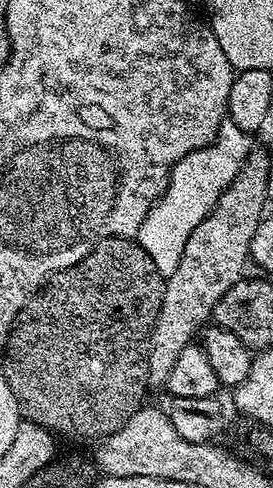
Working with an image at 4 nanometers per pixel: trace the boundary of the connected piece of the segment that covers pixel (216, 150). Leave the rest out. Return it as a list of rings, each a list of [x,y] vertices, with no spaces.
[[[230,120],[224,121],[212,145],[189,152],[189,156],[171,168],[166,192],[159,197],[149,216],[145,216],[137,235],[139,246],[149,252],[160,274],[166,276],[177,272],[177,263],[181,260],[181,252],[185,252],[185,240],[189,240],[189,232],[193,232],[193,228],[197,228],[197,224],[209,216],[217,200],[229,188],[253,151],[251,140],[250,133],[242,131]]]

